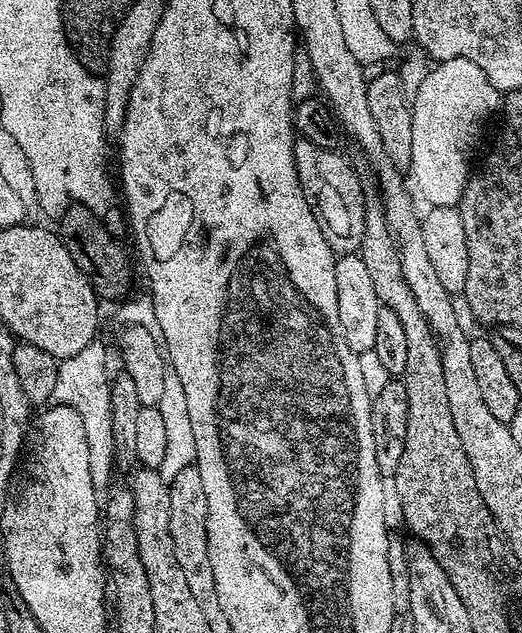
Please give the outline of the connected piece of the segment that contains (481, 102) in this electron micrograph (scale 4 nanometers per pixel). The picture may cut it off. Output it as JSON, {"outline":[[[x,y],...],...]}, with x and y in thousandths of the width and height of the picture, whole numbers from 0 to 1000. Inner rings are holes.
{"outline":[[[868,90],[830,103],[787,163],[785,272],[826,327],[872,327],[898,288],[900,250],[931,190],[960,169],[962,148],[904,95]]]}

